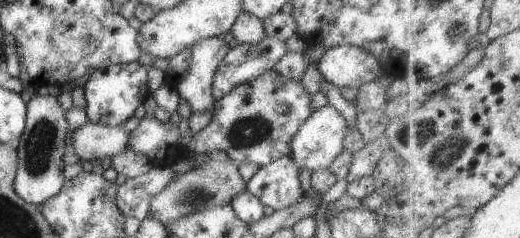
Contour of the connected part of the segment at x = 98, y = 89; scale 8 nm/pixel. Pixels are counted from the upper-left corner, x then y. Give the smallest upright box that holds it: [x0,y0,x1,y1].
[82,60,150,126]

